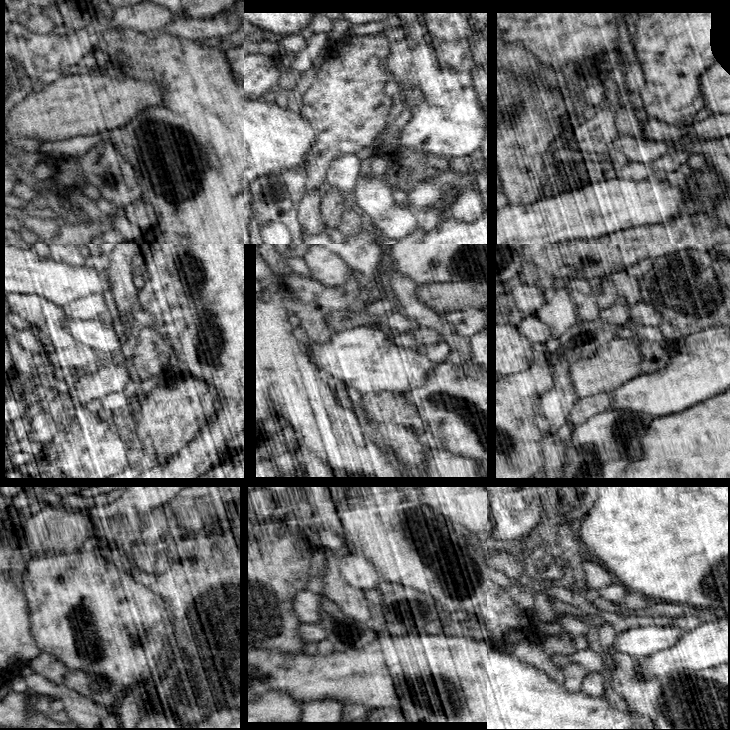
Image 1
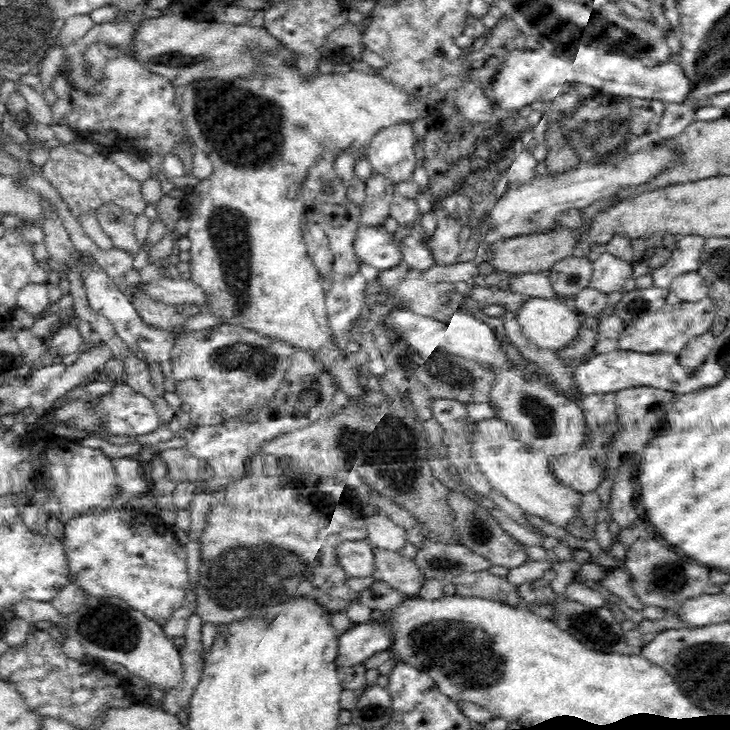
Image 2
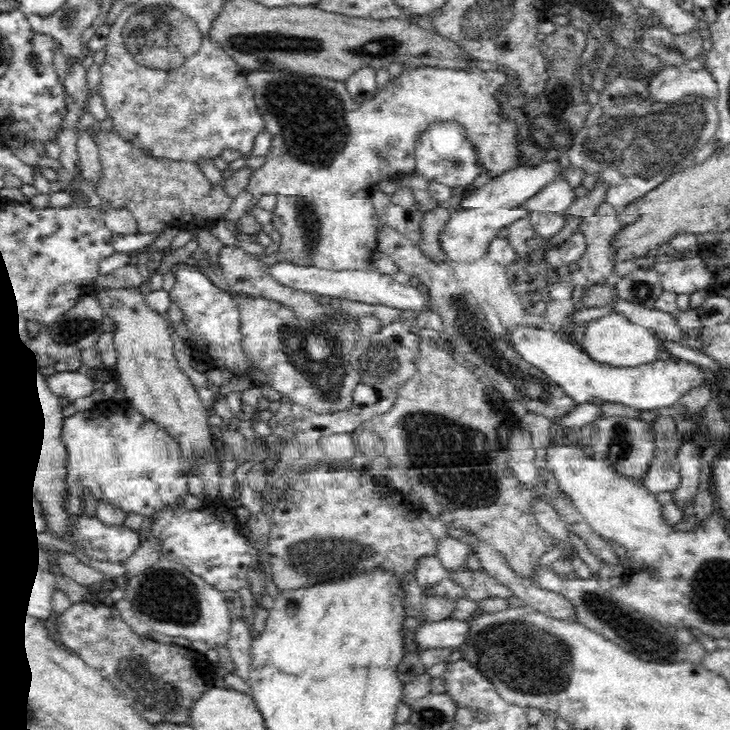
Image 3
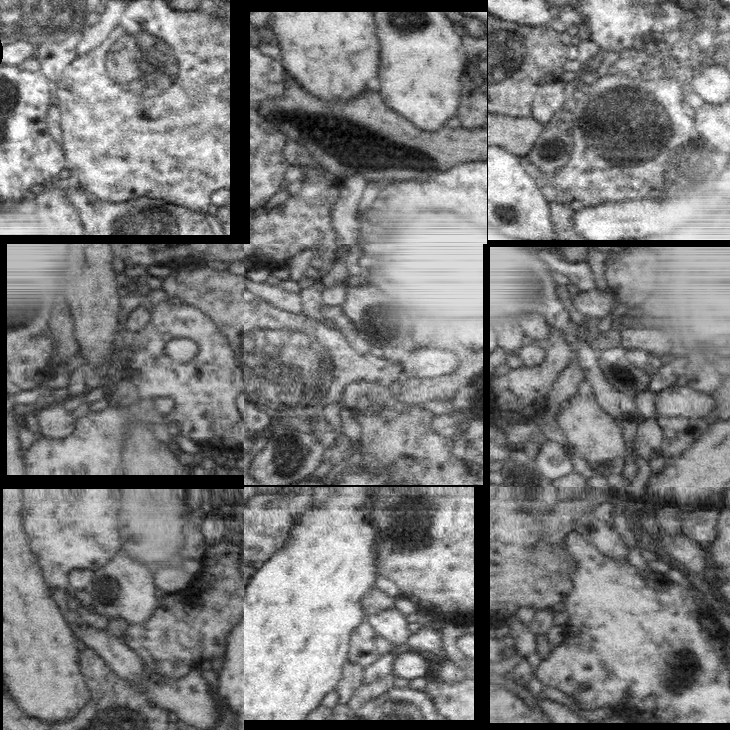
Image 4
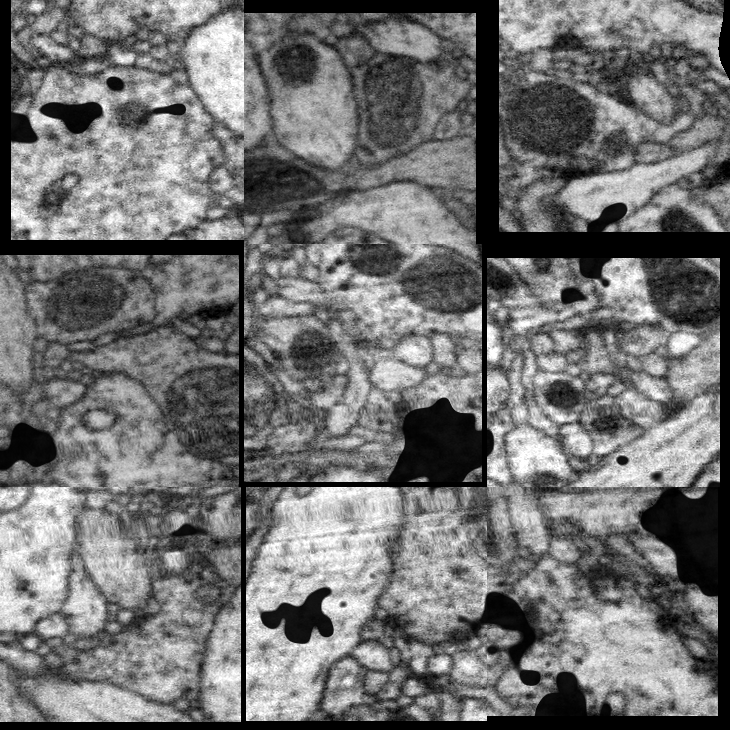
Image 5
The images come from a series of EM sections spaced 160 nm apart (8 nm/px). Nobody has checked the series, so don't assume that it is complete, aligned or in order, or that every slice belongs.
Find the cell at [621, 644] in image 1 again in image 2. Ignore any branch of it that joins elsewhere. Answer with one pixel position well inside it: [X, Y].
[705, 610]

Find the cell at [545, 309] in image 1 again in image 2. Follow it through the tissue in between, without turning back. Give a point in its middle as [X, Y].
[608, 276]

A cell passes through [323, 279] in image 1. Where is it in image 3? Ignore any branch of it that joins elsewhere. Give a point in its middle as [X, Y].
[466, 236]

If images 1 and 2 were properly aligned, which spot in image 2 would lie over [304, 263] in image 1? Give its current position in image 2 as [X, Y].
[336, 233]

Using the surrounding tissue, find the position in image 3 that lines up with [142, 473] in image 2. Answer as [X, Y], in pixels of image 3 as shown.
[210, 452]

